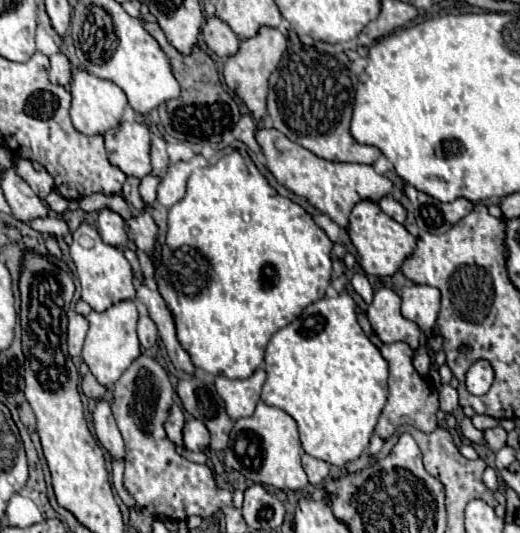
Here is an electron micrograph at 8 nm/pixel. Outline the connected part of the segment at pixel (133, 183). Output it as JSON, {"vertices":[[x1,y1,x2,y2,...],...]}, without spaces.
{"vertices":[[129,176,127,180,125,180,125,184,123,184,123,198,127,200,127,202,131,202,137,210,143,210,143,200,141,200,141,196,139,196,139,178,133,178,133,176]]}

